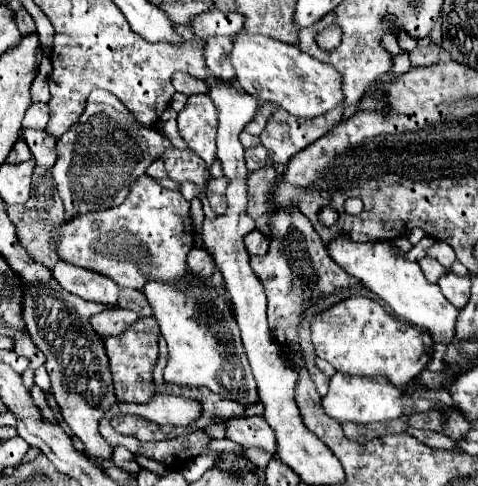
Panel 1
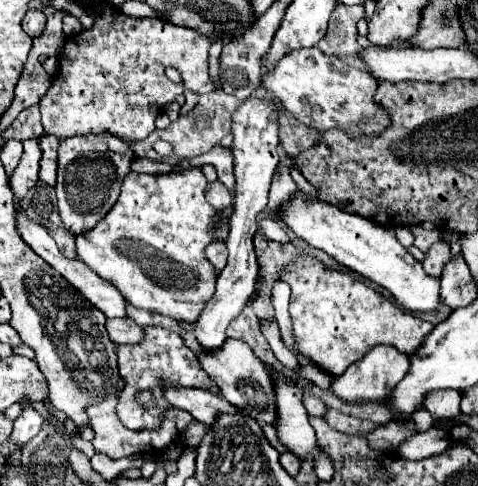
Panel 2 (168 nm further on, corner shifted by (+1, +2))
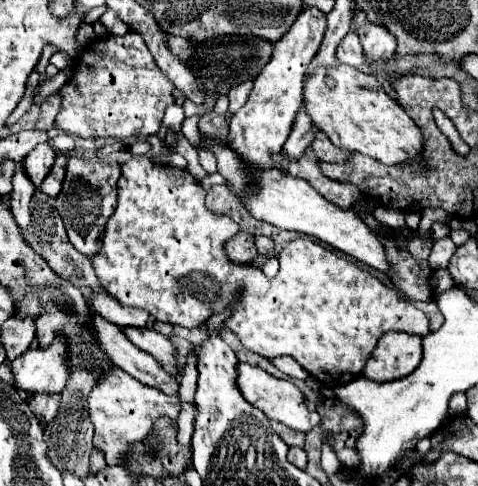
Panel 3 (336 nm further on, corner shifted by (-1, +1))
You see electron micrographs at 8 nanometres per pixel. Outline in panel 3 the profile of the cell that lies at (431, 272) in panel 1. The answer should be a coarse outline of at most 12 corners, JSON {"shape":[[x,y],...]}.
{"shape":[[450,237],[434,241],[430,259],[432,269],[448,267],[456,251]]}

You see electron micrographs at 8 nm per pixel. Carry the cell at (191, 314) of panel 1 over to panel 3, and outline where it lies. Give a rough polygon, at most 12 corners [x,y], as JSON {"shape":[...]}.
{"shape":[[238,363],[244,399],[268,419],[308,433],[320,415],[292,381]]}

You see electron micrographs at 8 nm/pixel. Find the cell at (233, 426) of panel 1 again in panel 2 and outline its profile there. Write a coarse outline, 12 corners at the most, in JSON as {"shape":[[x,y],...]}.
{"shape":[[172,388],[172,406],[210,426],[218,412],[238,412],[222,396],[196,388]]}

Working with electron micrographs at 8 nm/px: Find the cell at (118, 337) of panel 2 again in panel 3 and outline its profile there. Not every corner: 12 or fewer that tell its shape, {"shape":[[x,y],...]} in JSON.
{"shape":[[124,329],[126,337],[178,377],[176,347],[154,329]]}

